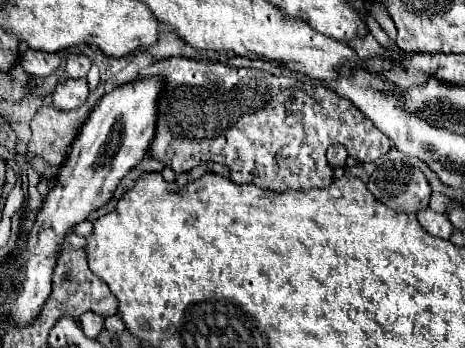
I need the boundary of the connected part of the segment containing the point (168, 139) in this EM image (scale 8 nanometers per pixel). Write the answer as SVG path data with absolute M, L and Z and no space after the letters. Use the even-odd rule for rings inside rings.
M185 57L159 59L139 73L139 77L151 75L161 75L165 89L159 101L157 133L149 149L155 159L169 165L175 173L191 171L203 161L215 161L231 169L229 179L237 185L253 183L271 191L315 189L327 187L333 181L331 167L325 159L327 147L343 145L347 153L361 163L371 163L391 149L389 137L377 131L371 119L365 119L353 103L337 99L333 91L325 91L321 85L297 83L297 79L289 79L287 75L269 75L261 69L237 69L227 63L205 63Z

